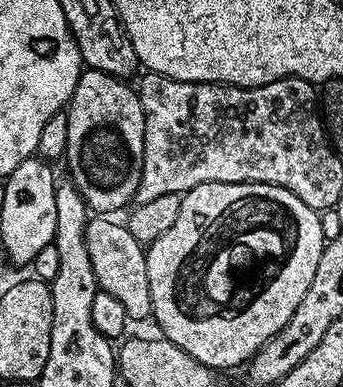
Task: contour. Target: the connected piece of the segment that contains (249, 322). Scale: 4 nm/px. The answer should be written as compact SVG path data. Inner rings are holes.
M202 183L186 192L181 198L181 213L177 213L177 221L157 241L146 248L149 292L152 297L151 315L159 322L162 338L173 341L177 349L185 349L189 357L197 357L201 365L212 369L219 367L239 367L251 360L257 352L289 321L293 309L301 305L301 297L305 297L305 289L309 289L309 281L313 281L313 273L317 269L317 261L321 261L321 253L325 246L321 229L320 212L309 209L301 197L289 193L289 189L269 185L268 183Z

